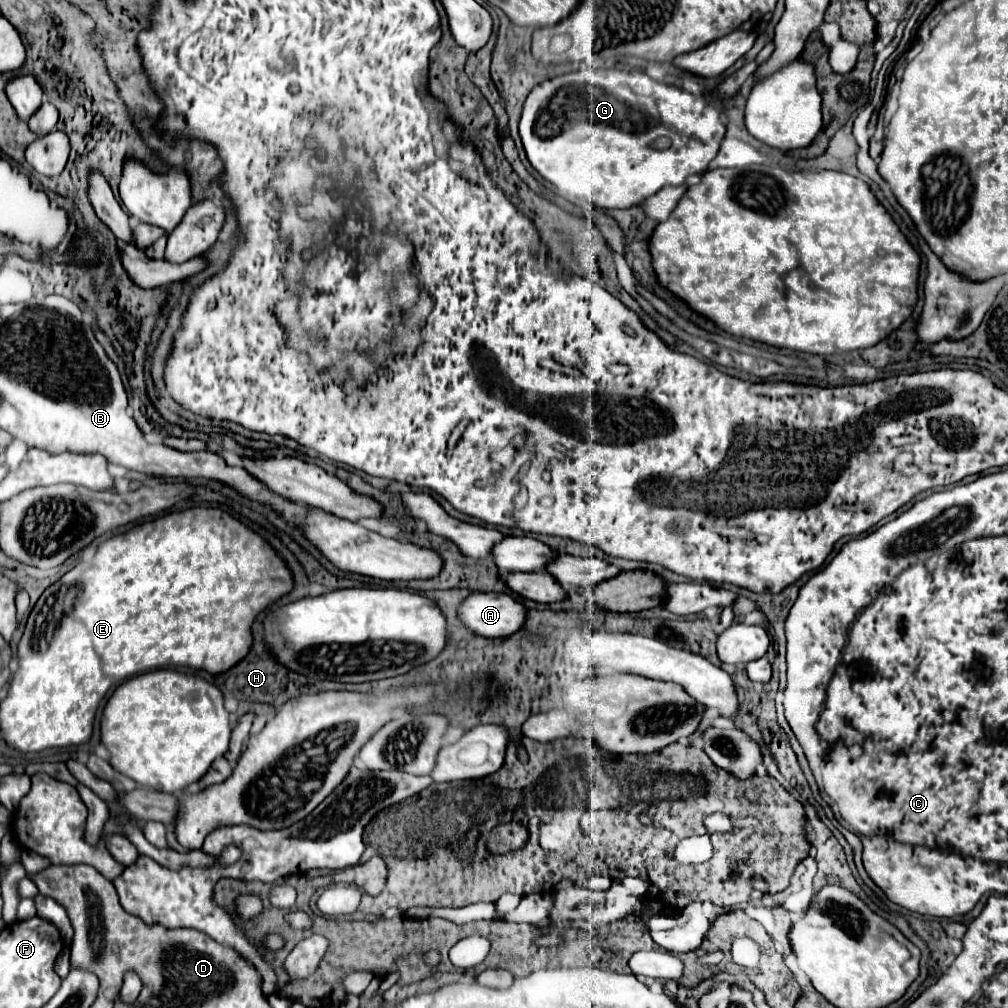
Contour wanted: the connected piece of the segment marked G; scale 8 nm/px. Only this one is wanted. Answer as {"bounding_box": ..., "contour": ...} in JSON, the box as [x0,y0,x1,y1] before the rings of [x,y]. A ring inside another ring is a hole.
{"bounding_box":[519,69,725,209],"contour":[[[579,69],[567,75],[559,75],[553,79],[547,79],[543,83],[539,83],[527,97],[525,107],[523,107],[523,115],[519,121],[519,135],[527,153],[529,163],[535,167],[535,171],[549,181],[559,193],[565,193],[577,201],[585,201],[589,205],[601,207],[601,209],[625,209],[625,207],[633,207],[639,205],[645,197],[655,195],[659,189],[667,187],[667,185],[683,185],[687,177],[697,175],[707,171],[711,159],[715,159],[719,145],[723,141],[725,135],[725,125],[719,119],[719,111],[715,109],[713,99],[697,99],[695,95],[677,89],[677,87],[669,87],[665,83],[657,83],[653,81],[649,75],[641,73],[641,71],[619,71],[619,69]]]}

